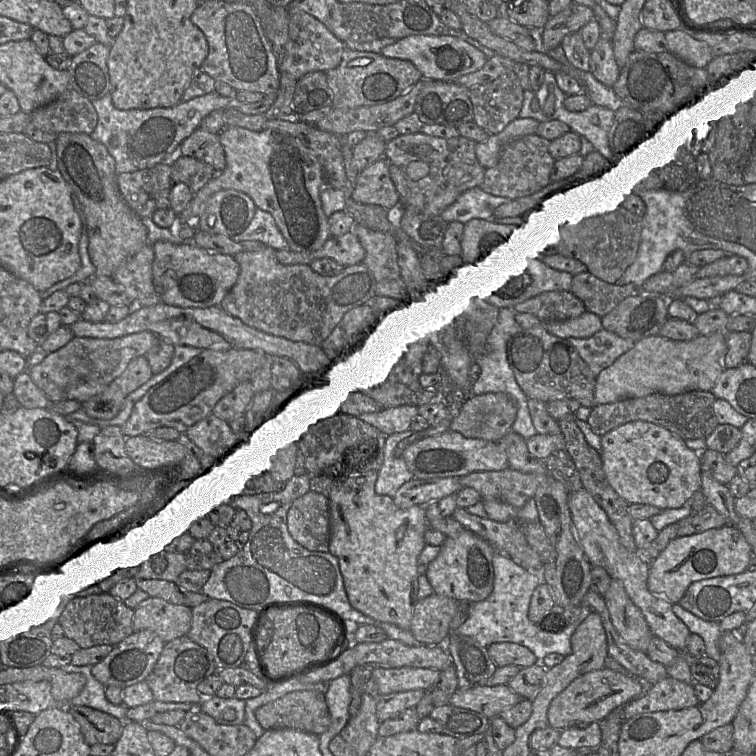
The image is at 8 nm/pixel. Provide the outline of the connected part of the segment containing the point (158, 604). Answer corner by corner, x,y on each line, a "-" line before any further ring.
137,588
123,600
131,631
152,630
164,643
186,635
191,624
191,608
159,597
150,597

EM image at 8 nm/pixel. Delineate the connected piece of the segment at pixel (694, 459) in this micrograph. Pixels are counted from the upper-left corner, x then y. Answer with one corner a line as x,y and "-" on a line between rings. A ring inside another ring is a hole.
627,422
602,435
600,456
608,483
629,505
681,508
701,487
700,454
689,449
682,438
651,422

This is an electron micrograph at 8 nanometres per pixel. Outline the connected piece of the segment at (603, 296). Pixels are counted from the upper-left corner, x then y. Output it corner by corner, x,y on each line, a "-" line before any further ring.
583,263
568,273
572,276
569,291
582,301
586,311
599,317
609,313
625,298
639,295
635,284
608,283
590,273

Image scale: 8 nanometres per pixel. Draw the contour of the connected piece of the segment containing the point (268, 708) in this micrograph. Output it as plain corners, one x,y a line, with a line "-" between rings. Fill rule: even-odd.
303,690
290,692
255,711
264,730
293,729
320,735
329,726
329,711
324,694

